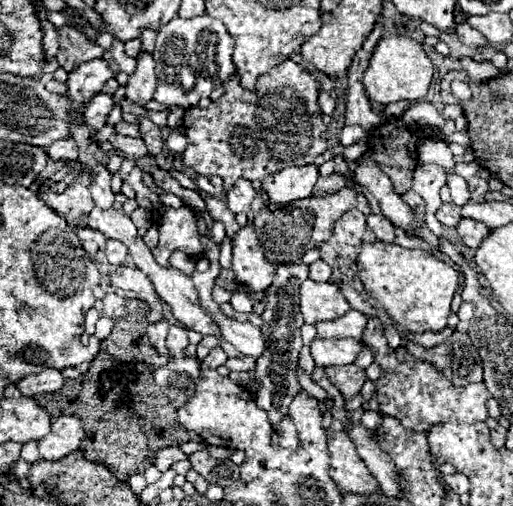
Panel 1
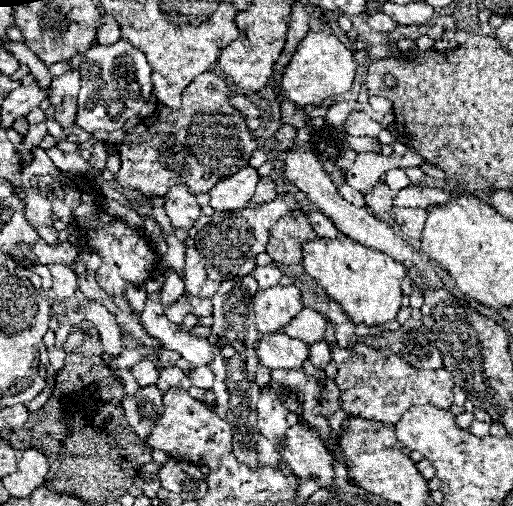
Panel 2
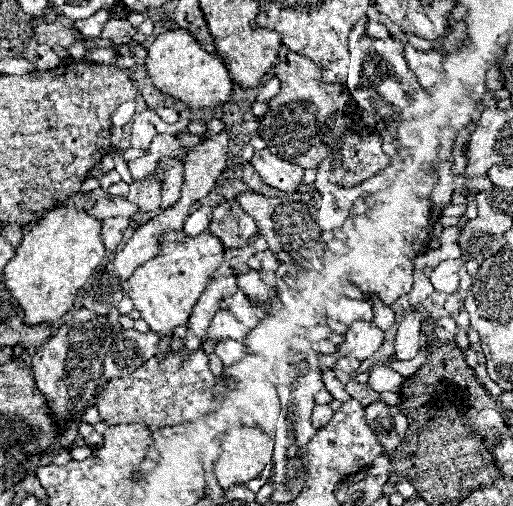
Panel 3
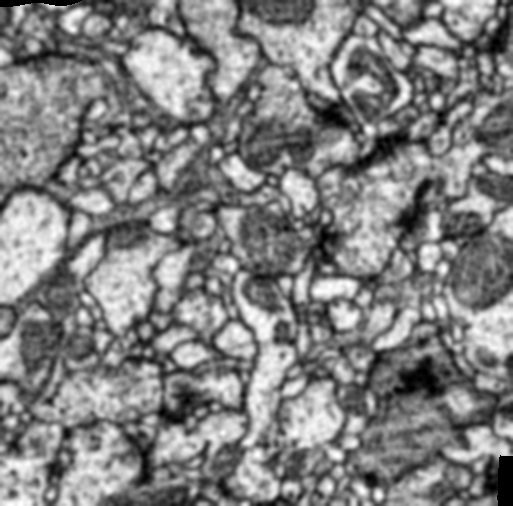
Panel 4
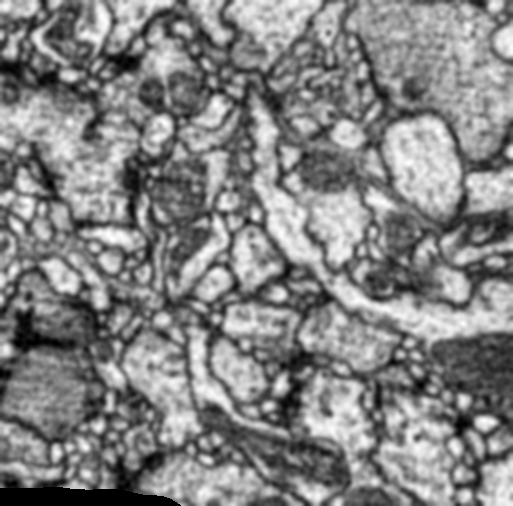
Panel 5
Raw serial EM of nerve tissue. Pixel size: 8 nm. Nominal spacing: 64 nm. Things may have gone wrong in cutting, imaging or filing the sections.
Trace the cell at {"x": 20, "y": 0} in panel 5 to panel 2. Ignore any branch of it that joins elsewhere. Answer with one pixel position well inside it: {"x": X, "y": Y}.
{"x": 24, "y": 99}

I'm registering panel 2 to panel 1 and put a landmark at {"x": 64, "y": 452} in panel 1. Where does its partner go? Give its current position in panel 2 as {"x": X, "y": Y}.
{"x": 32, "y": 486}

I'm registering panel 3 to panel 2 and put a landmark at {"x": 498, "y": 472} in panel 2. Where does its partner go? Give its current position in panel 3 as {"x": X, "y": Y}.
{"x": 68, "y": 496}

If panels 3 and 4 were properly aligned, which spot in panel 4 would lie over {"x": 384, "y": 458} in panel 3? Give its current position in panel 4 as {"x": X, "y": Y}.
{"x": 355, "y": 434}

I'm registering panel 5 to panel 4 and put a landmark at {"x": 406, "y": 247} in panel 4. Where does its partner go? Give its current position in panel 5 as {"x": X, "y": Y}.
{"x": 48, "y": 196}

